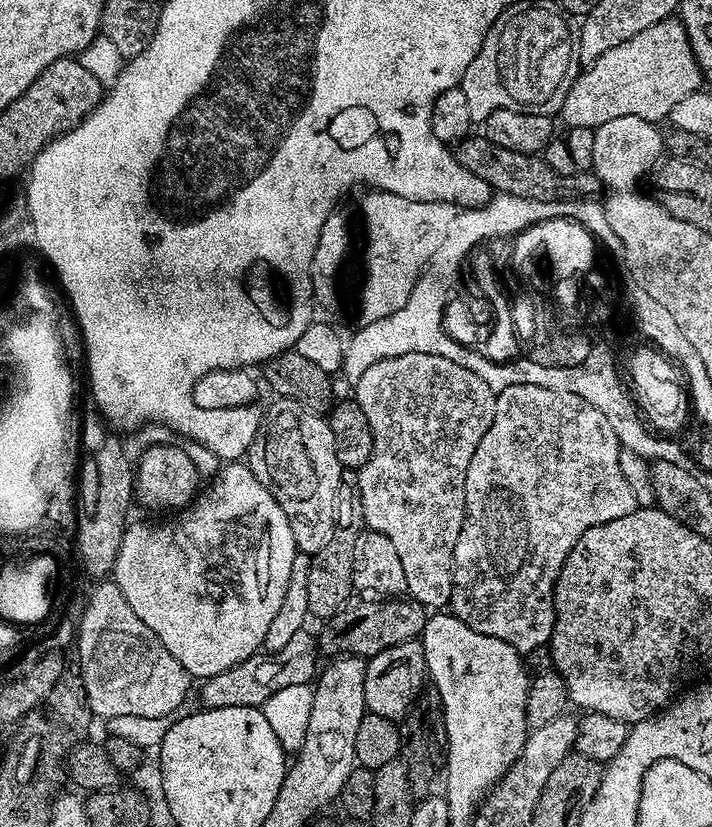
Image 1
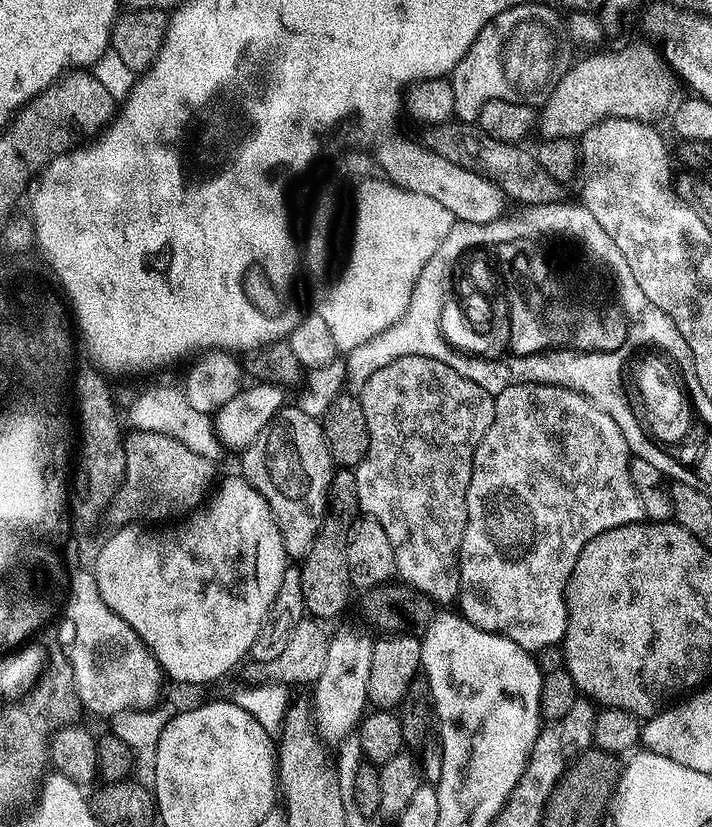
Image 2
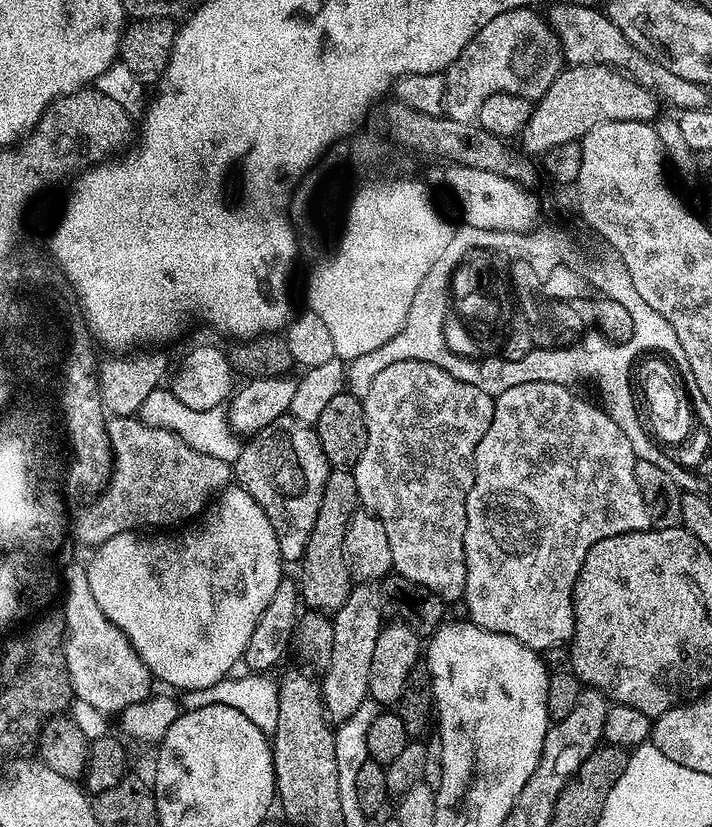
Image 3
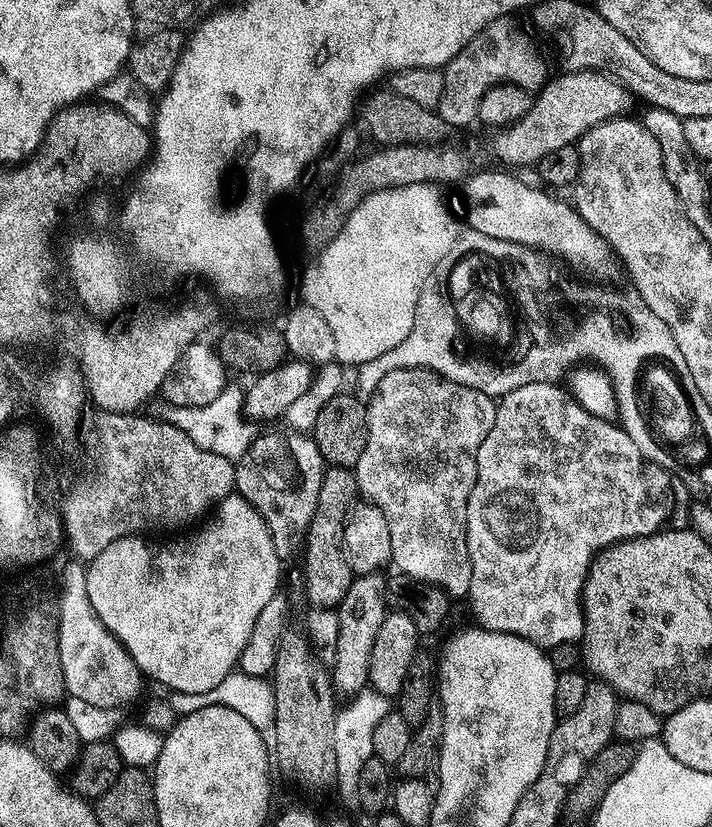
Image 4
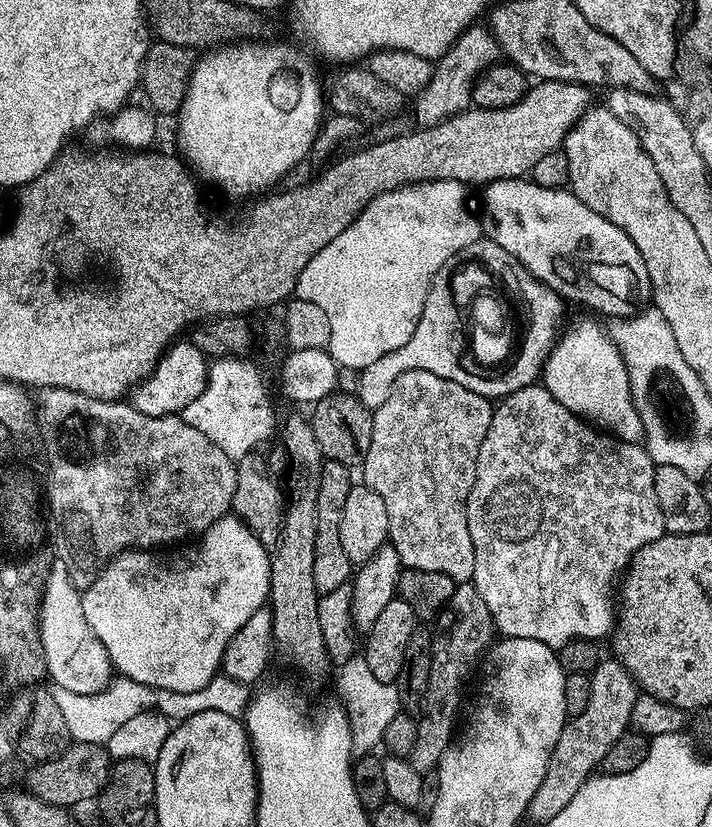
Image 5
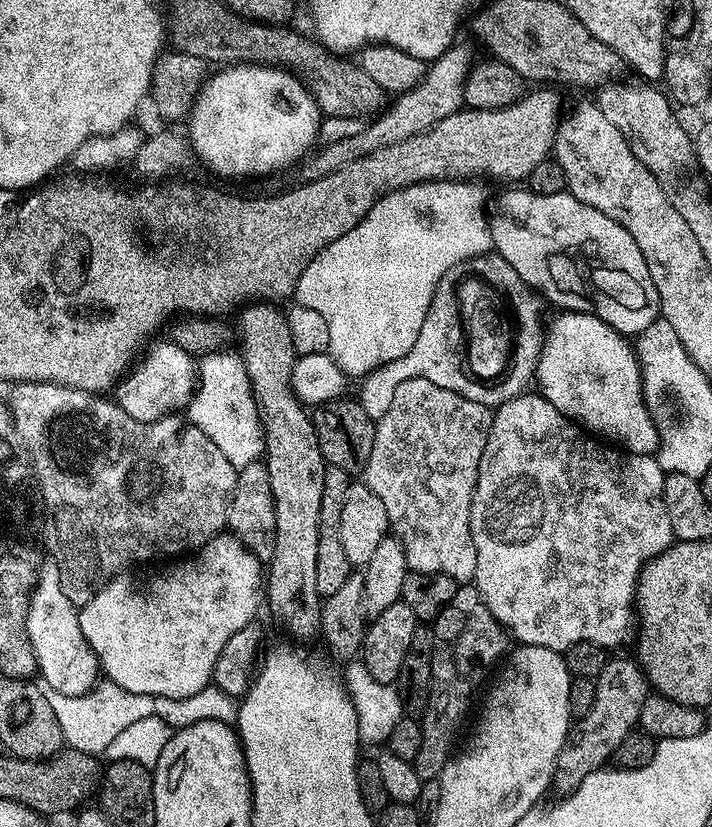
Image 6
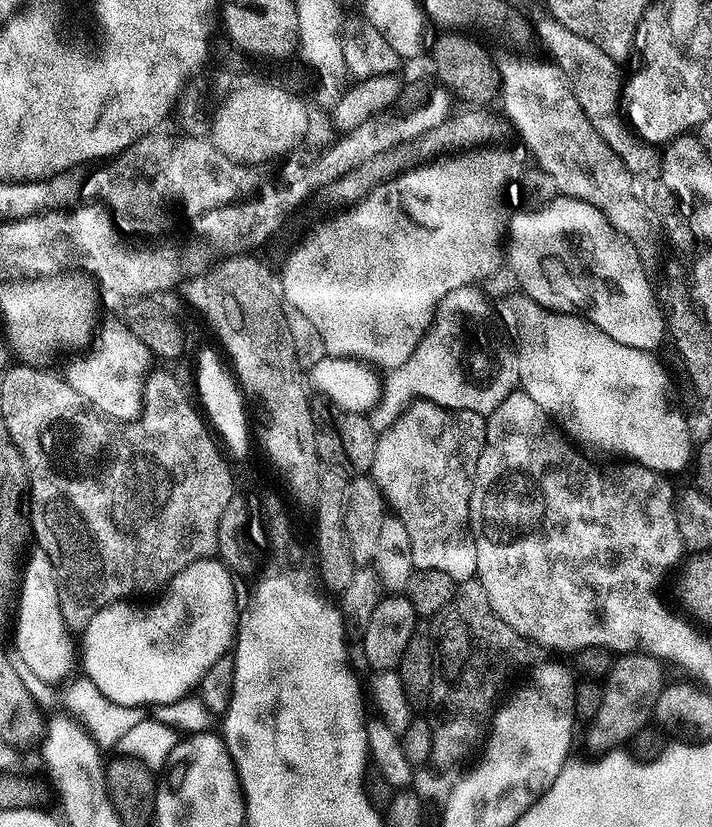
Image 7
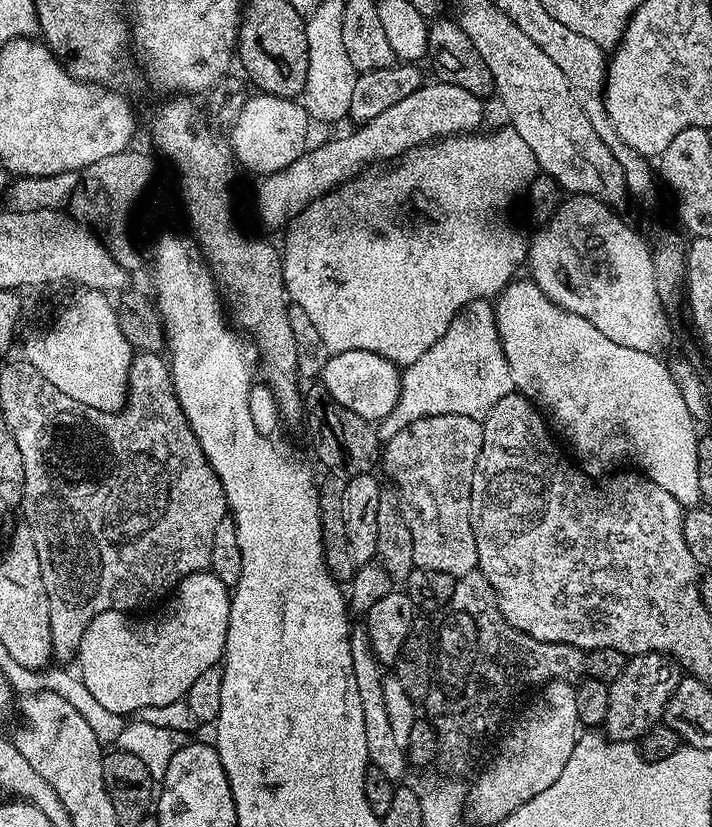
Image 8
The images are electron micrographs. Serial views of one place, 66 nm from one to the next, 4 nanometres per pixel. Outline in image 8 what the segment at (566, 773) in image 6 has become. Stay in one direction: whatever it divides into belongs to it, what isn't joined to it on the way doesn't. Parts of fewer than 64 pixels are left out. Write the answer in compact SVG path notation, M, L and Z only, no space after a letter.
M647 652L644 656L629 659L624 669L618 674L618 678L608 685L610 707L606 710L606 718L602 725L603 735L612 742L639 741L640 737L646 735L651 728L657 727L663 721L666 702L670 702L681 678L681 669L667 655Z

